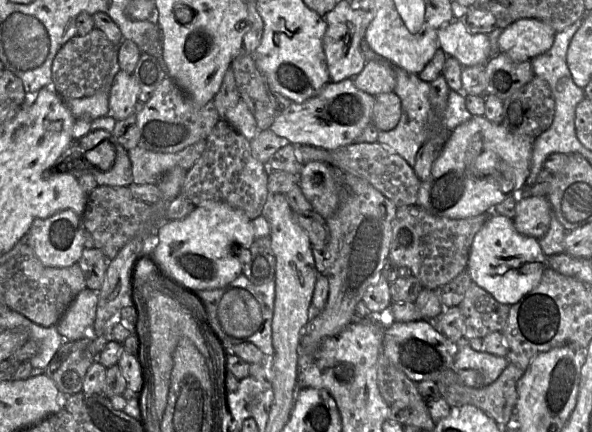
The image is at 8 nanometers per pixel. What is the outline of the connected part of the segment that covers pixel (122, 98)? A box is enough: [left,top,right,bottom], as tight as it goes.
[109,69,139,120]

